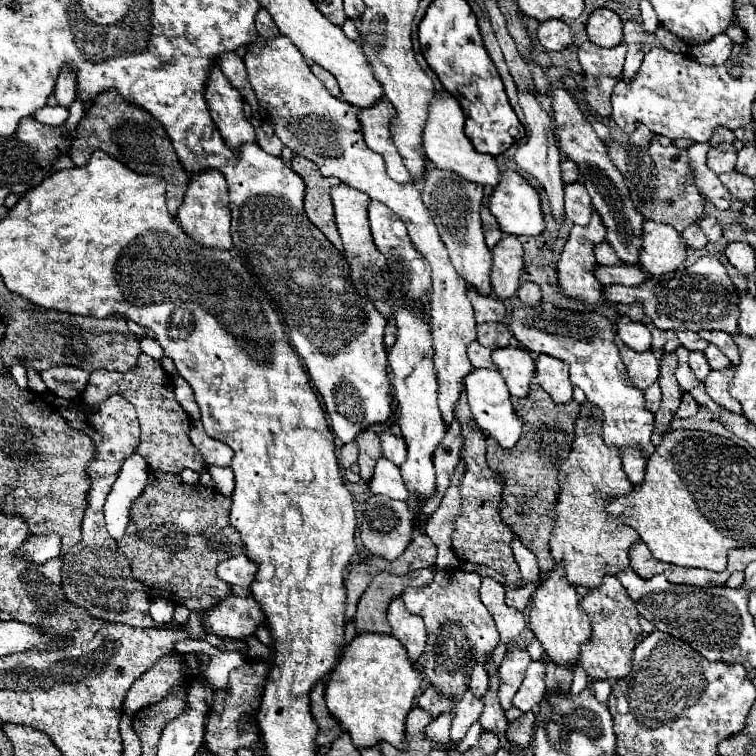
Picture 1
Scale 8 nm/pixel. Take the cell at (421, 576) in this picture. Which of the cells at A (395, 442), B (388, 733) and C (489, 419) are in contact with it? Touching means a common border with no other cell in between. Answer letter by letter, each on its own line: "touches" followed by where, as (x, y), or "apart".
A: apart
B: touches (374, 632)
C: apart

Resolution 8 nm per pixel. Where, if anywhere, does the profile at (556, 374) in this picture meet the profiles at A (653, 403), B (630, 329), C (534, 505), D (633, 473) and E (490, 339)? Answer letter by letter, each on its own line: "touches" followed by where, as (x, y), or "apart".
A: apart
B: apart
C: touches (549, 394)
D: apart
E: apart

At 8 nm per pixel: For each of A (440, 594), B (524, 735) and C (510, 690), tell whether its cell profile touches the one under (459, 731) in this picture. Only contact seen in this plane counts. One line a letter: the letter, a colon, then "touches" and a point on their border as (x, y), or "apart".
A: touches (459, 695)
B: apart
C: apart

